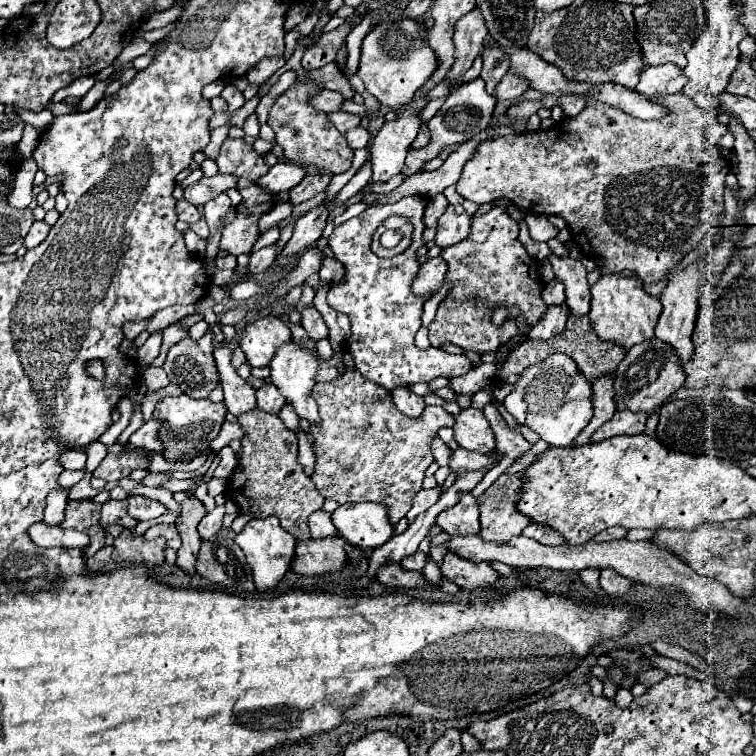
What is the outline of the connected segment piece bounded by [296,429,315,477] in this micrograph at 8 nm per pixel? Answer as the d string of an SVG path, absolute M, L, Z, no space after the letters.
M302 429L296 433L298 440L298 461L305 467L305 473L311 477L315 465L315 454L311 444L308 442L306 434Z

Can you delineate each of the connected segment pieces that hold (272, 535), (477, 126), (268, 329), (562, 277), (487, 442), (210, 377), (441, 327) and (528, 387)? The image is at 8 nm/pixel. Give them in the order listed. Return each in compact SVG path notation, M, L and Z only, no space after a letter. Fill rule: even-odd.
M265 517L265 519L251 519L243 531L235 537L235 543L243 549L247 563L251 567L253 581L259 591L273 591L279 581L285 577L285 573L291 567L291 561L295 559L295 537L289 535L281 525L277 517Z
M477 77L477 79L473 79L469 83L463 83L461 87L457 87L457 91L453 91L445 99L445 103L437 111L437 115L427 123L427 127L431 131L429 144L423 147L423 149L408 151L405 167L403 167L403 175L413 175L421 172L424 168L425 161L437 157L439 151L443 149L443 145L463 143L469 135L481 133L489 125L489 119L493 115L493 109L495 109L495 99L485 91L485 81L481 77Z
M273 315L259 317L253 323L247 323L243 331L237 335L237 345L245 353L251 367L265 367L273 357L273 351L279 343L291 339L291 331L283 325L281 319Z
M549 255L549 261L553 265L555 277L565 285L565 303L571 311L571 315L587 315L589 313L589 285L587 285L587 271L581 261Z
M467 407L457 415L457 423L453 427L455 441L459 447L467 451L493 451L495 449L495 433L483 415L481 409Z
M207 331L199 341L183 339L175 343L163 365L169 381L193 399L207 399L219 385L219 371L213 359L213 333Z
M493 207L471 223L471 233L467 239L441 251L441 259L449 267L445 279L451 283L451 291L441 301L437 315L429 325L429 341L433 347L453 343L479 355L495 353L501 345L521 335L517 323L527 323L529 327L539 323L547 311L547 305L541 299L543 283L537 275L537 259L525 251L517 237L517 223L505 213L503 207ZM497 307L505 307L507 311L517 307L519 315L507 317L503 325L495 325L491 317Z
M555 353L543 363L529 367L515 389L503 399L505 409L515 417L519 425L525 425L541 435L553 447L569 447L579 431L593 417L593 407L589 403L591 383L583 379L575 361L569 355Z

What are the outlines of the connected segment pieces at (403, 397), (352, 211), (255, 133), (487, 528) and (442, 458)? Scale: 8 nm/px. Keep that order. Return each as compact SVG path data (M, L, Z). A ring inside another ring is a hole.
M397 387L393 393L393 401L397 405L397 409L409 417L419 417L425 409L425 403L423 403L423 397L411 393L409 387Z
M357 203L357 205L349 205L349 207L347 207L347 211L345 211L343 215L335 217L335 225L341 225L343 221L347 221L347 219L351 219L351 217L357 217L357 215L359 215L359 213L363 213L367 207L369 207L369 205L359 205L359 203Z
M255 112L247 118L247 121L245 121L243 125L243 130L246 135L254 137L256 139L259 138L260 124Z
M503 473L477 501L481 509L481 531L485 541L509 541L519 535L531 519L519 513L517 501L523 481L519 475Z
M439 437L433 439L431 449L433 449L433 457L435 457L435 461L437 461L441 467L449 467L449 461L451 461L451 449L449 449Z

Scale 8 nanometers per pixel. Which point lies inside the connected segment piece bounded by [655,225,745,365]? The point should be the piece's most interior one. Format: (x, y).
(675, 325)

